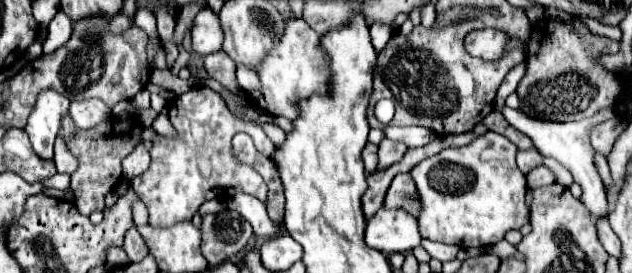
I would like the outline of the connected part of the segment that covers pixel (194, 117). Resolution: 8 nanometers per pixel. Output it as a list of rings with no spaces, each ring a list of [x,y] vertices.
[[[209,87],[175,97],[169,119],[177,129],[177,139],[157,137],[151,149],[151,167],[131,181],[131,187],[149,209],[149,225],[169,227],[181,219],[191,219],[207,199],[215,199],[225,191],[227,195],[249,193],[265,203],[267,183],[257,171],[237,161],[231,147],[235,133],[245,131],[255,137],[259,127],[233,117],[221,95]]]

